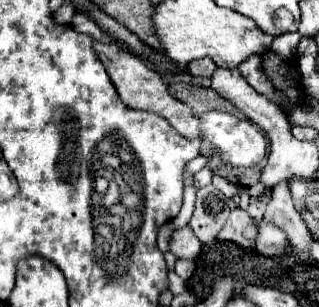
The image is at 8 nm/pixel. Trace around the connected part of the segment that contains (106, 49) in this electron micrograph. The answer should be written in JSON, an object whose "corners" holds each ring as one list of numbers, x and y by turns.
{"corners":[[96,42,96,54,100,58,100,62,104,64,120,100,134,108,134,110,148,110,148,112,154,112,162,118,166,118,182,136,186,138,196,138,198,132,200,132,200,124,198,124,198,118,192,114,192,110,178,102,176,98,172,98,168,94,168,86,166,82,162,80,162,76,158,72,154,72,152,68,148,68,140,58,136,58,134,54,130,52,124,52,118,44,102,44,102,42]]}

